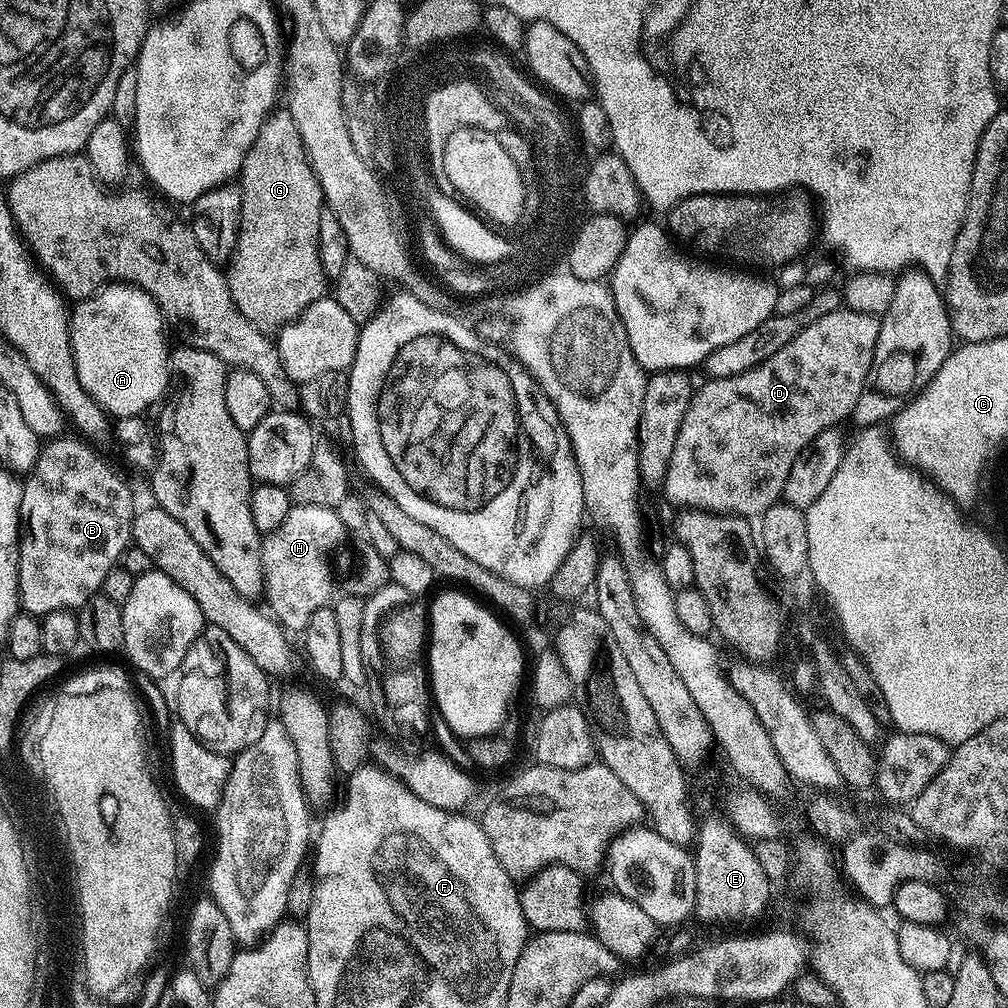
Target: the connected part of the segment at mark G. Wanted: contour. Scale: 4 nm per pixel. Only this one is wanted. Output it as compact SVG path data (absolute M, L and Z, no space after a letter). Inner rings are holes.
M273 110L264 119L262 126L258 130L258 136L254 138L254 142L242 162L238 173L238 183L240 185L240 232L236 235L236 249L232 252L231 260L227 261L226 264L228 289L240 313L246 318L250 318L250 322L254 322L254 326L258 326L263 332L272 334L283 328L285 324L298 319L314 301L321 299L325 295L324 284L326 285L326 277L318 258L320 213L325 211L326 208L324 192L320 189L320 183L312 172L312 168L308 165L308 156L304 153L304 144L301 142L300 135L298 134L298 126L287 110Z

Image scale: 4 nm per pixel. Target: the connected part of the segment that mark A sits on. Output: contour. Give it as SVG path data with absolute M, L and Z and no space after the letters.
M123 282L105 284L100 291L79 301L71 309L68 333L72 339L76 377L86 394L90 394L90 398L94 398L96 405L103 408L109 417L119 418L147 413L147 408L167 393L170 344L164 341L164 328L166 329L166 321L156 305L156 300L150 298L150 294L146 294L141 288Z

